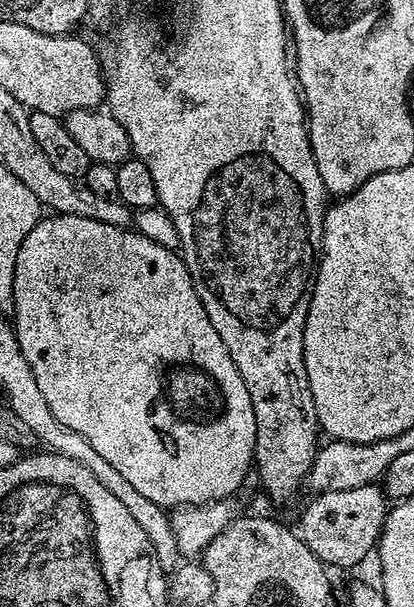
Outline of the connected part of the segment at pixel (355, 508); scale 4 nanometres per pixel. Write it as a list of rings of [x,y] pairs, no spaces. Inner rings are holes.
[[[380,485],[347,488],[347,492],[323,492],[313,494],[310,499],[301,514],[299,537],[326,567],[357,566],[374,553],[387,513],[387,499]]]

